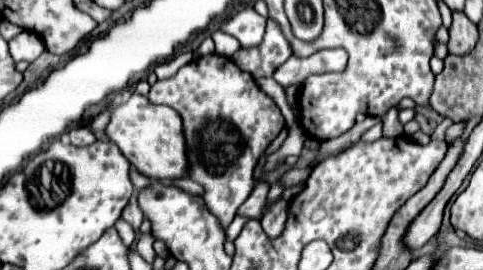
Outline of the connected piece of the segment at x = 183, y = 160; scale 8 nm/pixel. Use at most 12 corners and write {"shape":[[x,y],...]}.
{"shape":[[134,92],[106,136],[154,180],[188,176],[182,118]]}

